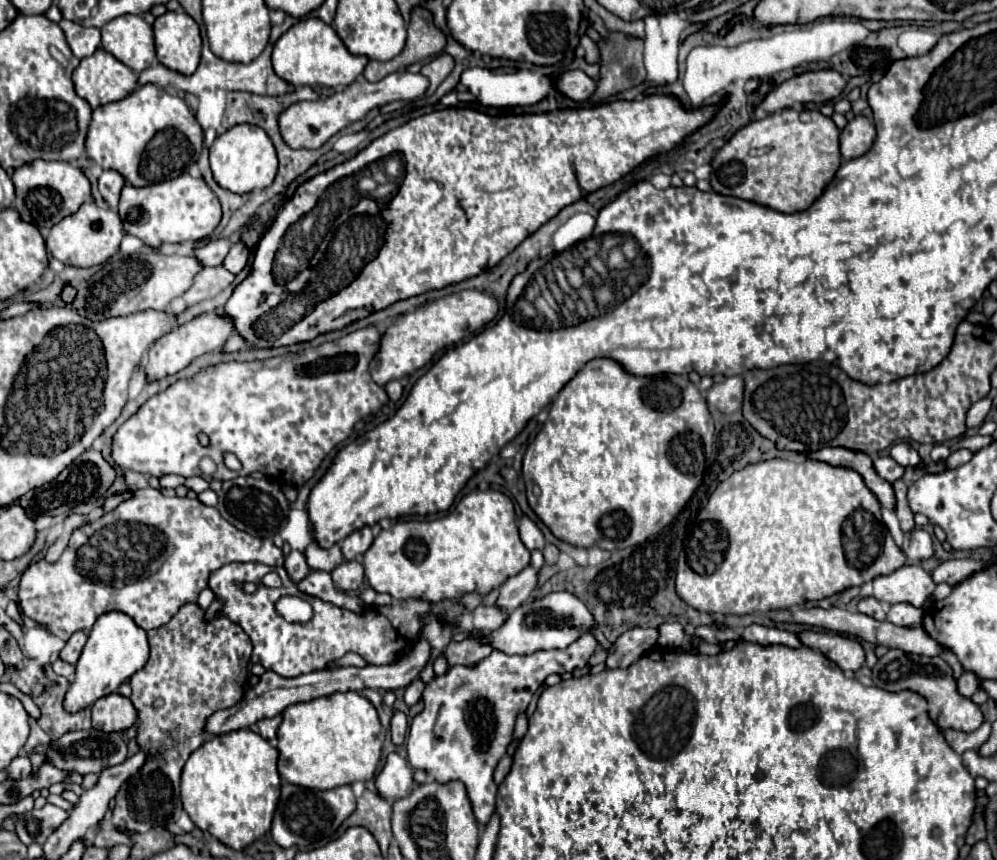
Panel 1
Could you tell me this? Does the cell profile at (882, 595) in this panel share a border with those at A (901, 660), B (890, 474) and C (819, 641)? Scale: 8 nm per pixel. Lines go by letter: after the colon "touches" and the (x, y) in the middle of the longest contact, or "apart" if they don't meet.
A: apart
B: apart
C: apart

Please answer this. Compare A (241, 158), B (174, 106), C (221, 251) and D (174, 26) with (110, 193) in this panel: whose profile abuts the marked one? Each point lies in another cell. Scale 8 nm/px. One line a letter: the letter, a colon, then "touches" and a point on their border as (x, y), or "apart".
A: apart
B: touches (117, 172)
C: apart
D: apart

